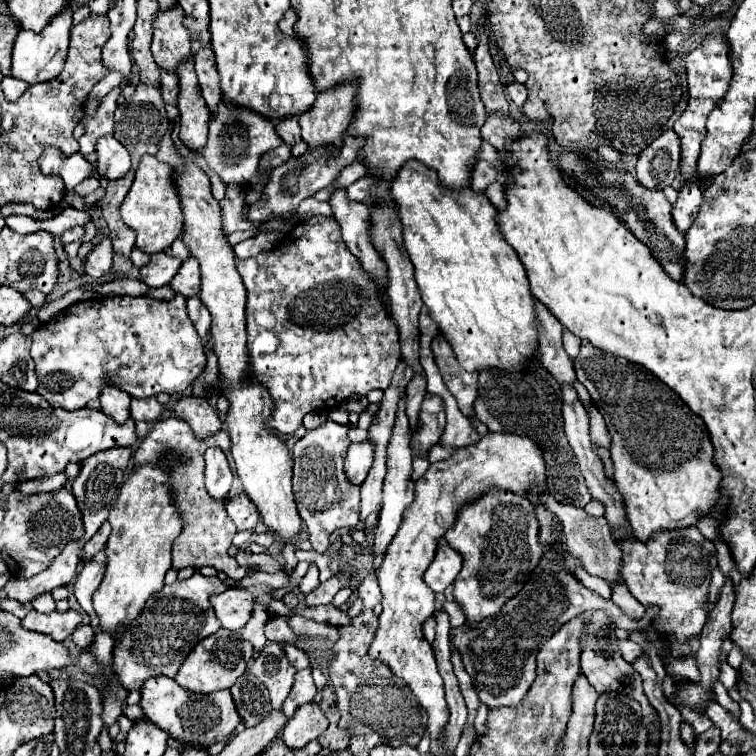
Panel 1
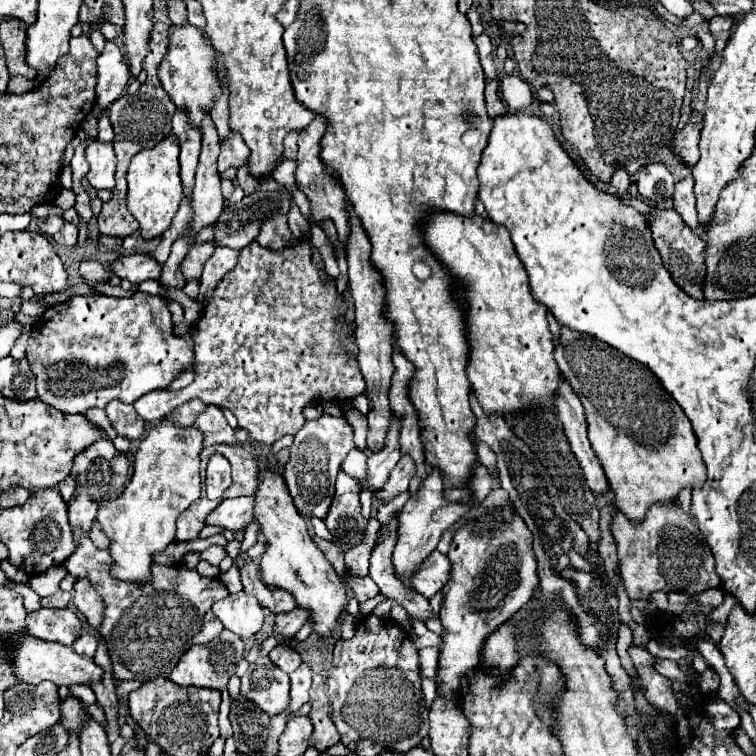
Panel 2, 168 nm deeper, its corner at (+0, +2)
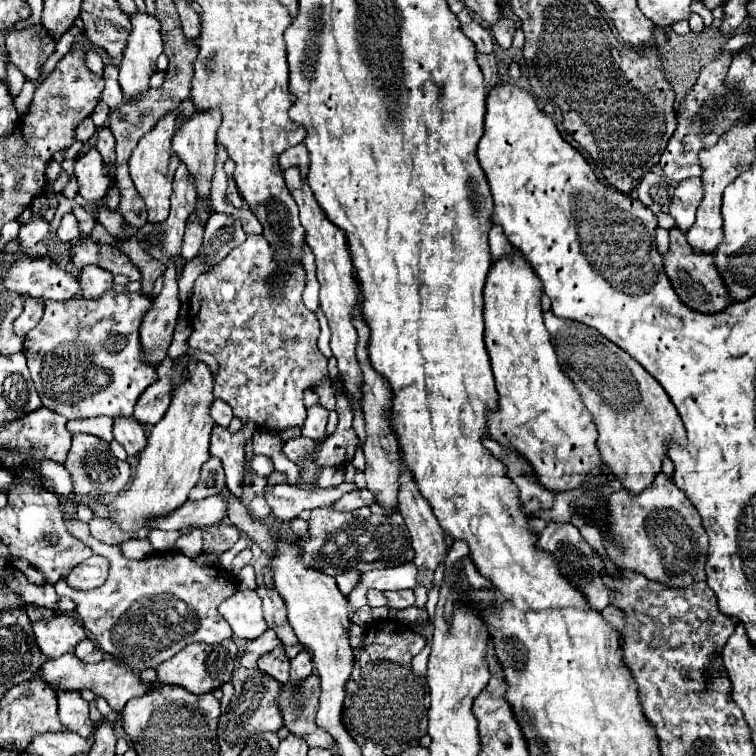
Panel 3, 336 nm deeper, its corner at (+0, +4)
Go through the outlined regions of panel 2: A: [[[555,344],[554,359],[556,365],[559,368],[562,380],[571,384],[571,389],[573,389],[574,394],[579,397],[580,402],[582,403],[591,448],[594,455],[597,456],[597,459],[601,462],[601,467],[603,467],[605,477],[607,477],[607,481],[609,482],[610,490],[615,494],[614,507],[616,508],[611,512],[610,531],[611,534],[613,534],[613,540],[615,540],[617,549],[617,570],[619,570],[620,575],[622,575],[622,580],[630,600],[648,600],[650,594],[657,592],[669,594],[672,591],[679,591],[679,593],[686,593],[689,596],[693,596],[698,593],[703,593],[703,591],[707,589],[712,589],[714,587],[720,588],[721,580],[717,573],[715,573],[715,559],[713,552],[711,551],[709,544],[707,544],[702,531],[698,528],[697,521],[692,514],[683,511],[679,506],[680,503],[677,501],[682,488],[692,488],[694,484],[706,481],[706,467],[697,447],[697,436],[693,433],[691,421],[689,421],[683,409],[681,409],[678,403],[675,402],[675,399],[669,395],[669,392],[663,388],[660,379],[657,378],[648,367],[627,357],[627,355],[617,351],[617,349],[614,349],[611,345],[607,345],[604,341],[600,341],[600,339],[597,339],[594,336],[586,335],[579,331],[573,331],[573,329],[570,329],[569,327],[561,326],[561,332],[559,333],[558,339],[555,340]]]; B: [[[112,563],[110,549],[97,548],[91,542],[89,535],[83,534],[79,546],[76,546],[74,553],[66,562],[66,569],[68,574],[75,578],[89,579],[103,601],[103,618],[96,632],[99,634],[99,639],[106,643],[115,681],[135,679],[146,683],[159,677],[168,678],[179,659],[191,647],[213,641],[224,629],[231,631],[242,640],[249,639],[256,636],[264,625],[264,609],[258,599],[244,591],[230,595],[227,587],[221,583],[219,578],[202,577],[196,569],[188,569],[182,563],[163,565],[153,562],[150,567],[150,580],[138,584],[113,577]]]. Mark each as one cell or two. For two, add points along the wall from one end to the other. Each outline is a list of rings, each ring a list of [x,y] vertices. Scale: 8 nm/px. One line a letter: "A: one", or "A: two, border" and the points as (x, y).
A: two, border (676, 500), (653, 502), (637, 522), (615, 508)
B: two, border (229, 595), (218, 599), (211, 606), (212, 613), (224, 628)

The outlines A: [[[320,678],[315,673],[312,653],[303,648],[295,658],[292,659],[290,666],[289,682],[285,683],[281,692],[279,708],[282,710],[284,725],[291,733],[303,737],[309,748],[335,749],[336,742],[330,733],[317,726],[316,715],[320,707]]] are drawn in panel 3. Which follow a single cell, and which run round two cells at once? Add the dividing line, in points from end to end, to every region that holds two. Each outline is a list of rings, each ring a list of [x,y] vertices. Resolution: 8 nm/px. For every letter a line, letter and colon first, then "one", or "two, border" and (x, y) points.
A: two, border (314, 673), (309, 674), (297, 685), (288, 683)

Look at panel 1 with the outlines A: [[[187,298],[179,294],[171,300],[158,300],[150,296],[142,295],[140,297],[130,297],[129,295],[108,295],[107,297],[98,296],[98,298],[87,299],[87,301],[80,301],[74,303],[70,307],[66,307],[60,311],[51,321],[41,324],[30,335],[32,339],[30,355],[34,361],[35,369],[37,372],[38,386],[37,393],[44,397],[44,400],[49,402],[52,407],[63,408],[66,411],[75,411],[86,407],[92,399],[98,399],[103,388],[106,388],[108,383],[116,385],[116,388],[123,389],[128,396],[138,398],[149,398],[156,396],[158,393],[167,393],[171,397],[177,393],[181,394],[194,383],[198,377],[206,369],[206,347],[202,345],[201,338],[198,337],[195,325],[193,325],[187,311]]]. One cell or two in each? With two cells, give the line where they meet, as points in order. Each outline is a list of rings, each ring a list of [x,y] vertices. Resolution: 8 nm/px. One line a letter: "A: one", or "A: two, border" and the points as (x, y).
A: one

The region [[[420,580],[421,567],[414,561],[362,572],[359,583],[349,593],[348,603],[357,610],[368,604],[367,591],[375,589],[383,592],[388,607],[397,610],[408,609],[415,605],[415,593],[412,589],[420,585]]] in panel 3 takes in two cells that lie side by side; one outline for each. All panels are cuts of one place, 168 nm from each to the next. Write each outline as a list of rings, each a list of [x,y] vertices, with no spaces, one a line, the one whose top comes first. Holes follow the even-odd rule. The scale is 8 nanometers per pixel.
[[[414,561],[400,562],[396,566],[362,572],[359,583],[349,593],[348,603],[350,607],[357,610],[362,605],[368,604],[366,593],[370,589],[378,591],[412,590],[420,585],[420,580],[421,567]]]
[[[411,589],[397,591],[382,591],[388,602],[388,607],[404,610],[415,605],[415,593]]]

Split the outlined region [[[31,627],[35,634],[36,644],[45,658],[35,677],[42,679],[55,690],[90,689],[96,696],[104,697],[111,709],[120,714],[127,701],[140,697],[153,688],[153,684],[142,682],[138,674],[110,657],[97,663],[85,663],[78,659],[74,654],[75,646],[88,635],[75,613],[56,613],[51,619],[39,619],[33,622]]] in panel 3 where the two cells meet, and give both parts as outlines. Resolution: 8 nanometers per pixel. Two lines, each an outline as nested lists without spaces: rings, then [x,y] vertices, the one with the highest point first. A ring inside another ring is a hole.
[[[56,613],[51,619],[33,622],[31,627],[36,644],[45,659],[56,659],[64,653],[74,653],[75,646],[88,636],[75,613]]]
[[[64,653],[56,659],[46,658],[35,677],[42,679],[55,690],[80,691],[90,689],[96,696],[104,697],[111,709],[118,714],[122,712],[127,701],[140,697],[153,688],[153,684],[142,682],[138,674],[128,667],[118,664],[116,660],[112,660],[110,657],[97,663],[85,663],[78,659],[74,653]]]

